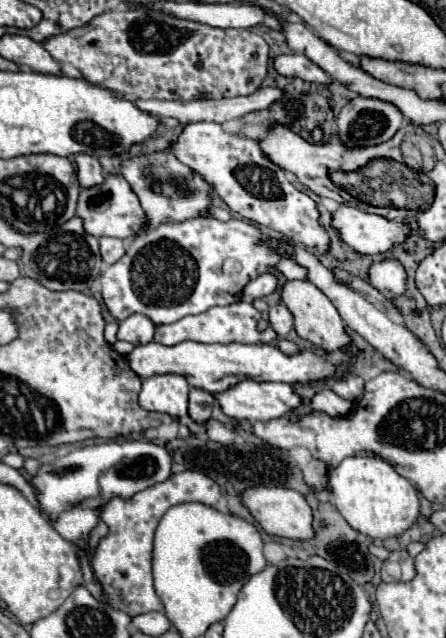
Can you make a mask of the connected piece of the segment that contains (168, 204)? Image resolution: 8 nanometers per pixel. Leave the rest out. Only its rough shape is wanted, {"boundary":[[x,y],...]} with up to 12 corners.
{"boundary":[[174,154],[126,160],[148,228],[204,216],[210,186]]}

